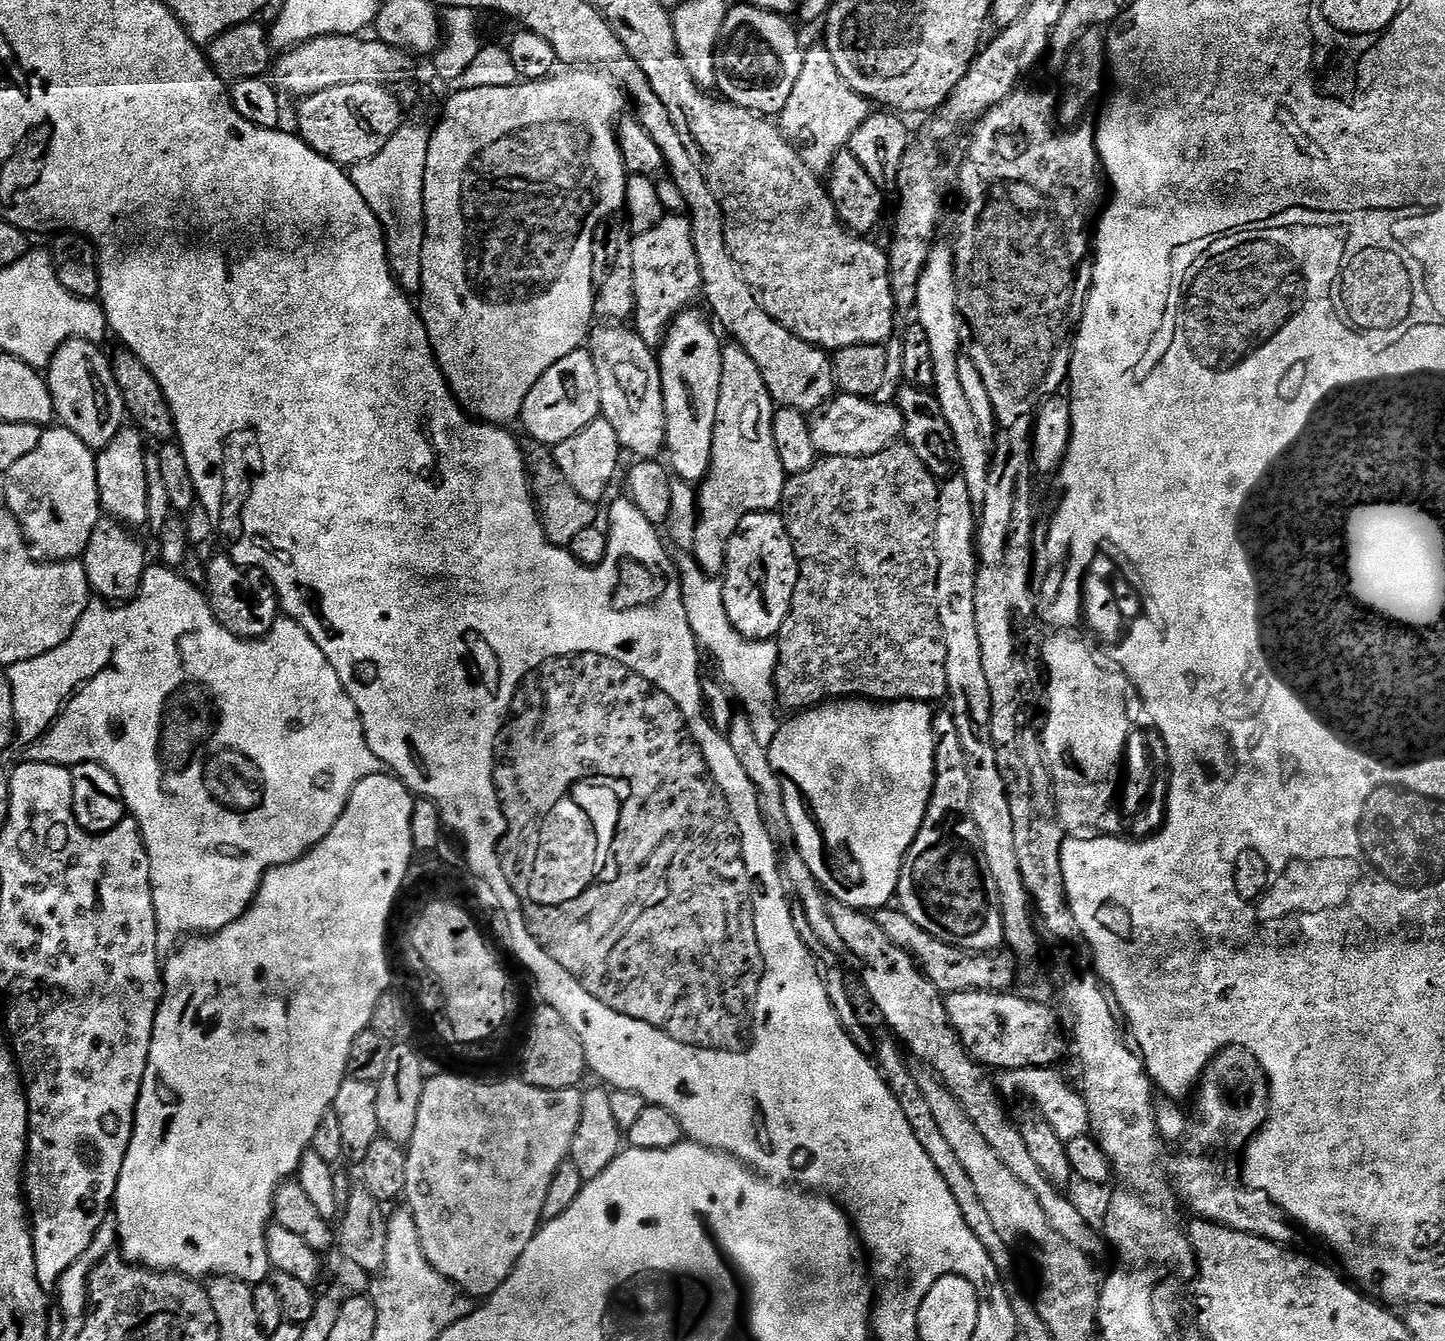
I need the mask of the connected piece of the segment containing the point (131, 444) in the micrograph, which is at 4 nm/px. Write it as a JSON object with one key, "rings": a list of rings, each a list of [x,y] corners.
{"rings":[[[125,426],[101,449],[96,457],[96,481],[100,491],[100,506],[103,515],[109,520],[123,524],[129,529],[144,528],[148,522],[146,514],[146,458],[149,453],[144,449],[146,437],[139,428]]]}

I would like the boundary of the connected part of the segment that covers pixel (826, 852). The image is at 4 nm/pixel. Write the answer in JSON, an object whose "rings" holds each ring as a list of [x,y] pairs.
{"rings":[[[845,698],[816,705],[815,708],[800,710],[793,720],[788,720],[776,729],[776,736],[768,749],[770,766],[778,778],[778,786],[782,786],[782,802],[786,802],[788,824],[792,827],[792,837],[796,839],[796,848],[802,854],[806,866],[810,866],[810,874],[820,884],[821,889],[831,899],[842,902],[851,908],[861,910],[884,910],[893,903],[896,887],[900,881],[900,871],[904,865],[904,856],[914,842],[918,830],[922,826],[924,816],[928,812],[930,794],[936,785],[936,736],[932,728],[934,717],[927,703],[919,700],[897,700],[895,702],[873,702],[863,698]]]}

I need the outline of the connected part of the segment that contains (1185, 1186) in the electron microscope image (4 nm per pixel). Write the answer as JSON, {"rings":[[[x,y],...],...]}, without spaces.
{"rings":[[[1184,1156],[1177,1162],[1174,1188],[1178,1196],[1180,1192],[1179,1199],[1188,1203],[1193,1217],[1261,1236],[1264,1240],[1273,1240],[1275,1244],[1291,1245],[1293,1225],[1288,1215],[1273,1200],[1264,1192],[1253,1192],[1243,1183],[1235,1184],[1234,1181],[1227,1180],[1210,1161],[1203,1160],[1200,1156]]]}

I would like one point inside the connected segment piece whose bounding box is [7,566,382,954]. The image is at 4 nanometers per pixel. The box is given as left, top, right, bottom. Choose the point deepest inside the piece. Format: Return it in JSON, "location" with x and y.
{"location":[235,756]}

